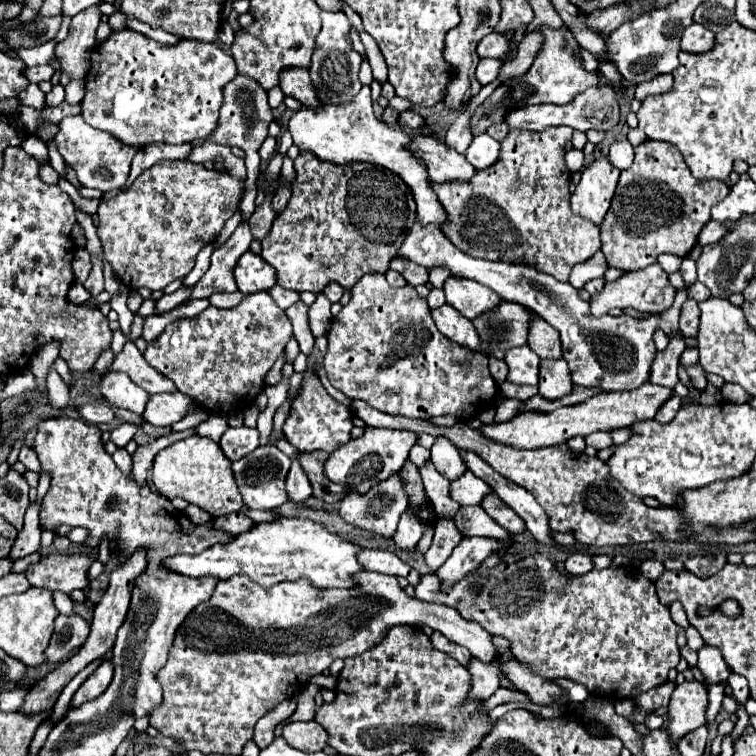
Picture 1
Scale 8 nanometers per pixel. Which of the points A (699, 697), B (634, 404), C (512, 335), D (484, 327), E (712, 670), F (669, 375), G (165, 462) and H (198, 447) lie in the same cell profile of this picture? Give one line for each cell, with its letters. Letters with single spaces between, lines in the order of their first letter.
A
B
C D
E
F
G H

